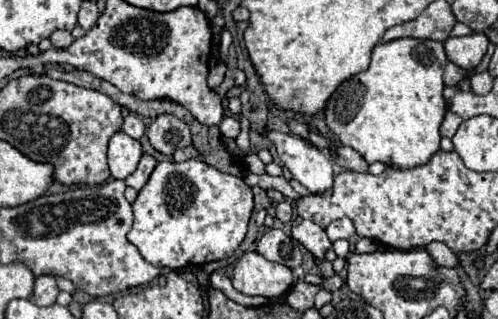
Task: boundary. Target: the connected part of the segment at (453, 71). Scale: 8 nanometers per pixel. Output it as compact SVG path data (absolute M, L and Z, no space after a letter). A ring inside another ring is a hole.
M454 62L446 64L446 68L444 68L444 84L446 86L456 86L464 76L466 76L466 72L460 66L456 66Z

